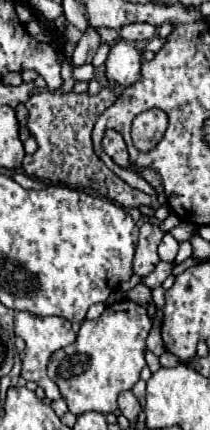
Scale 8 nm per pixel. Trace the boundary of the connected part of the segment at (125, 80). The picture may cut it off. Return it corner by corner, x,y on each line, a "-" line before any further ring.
119,38
109,50
105,68
111,82
117,82
119,86
131,86
139,80
141,52
135,48
135,44

